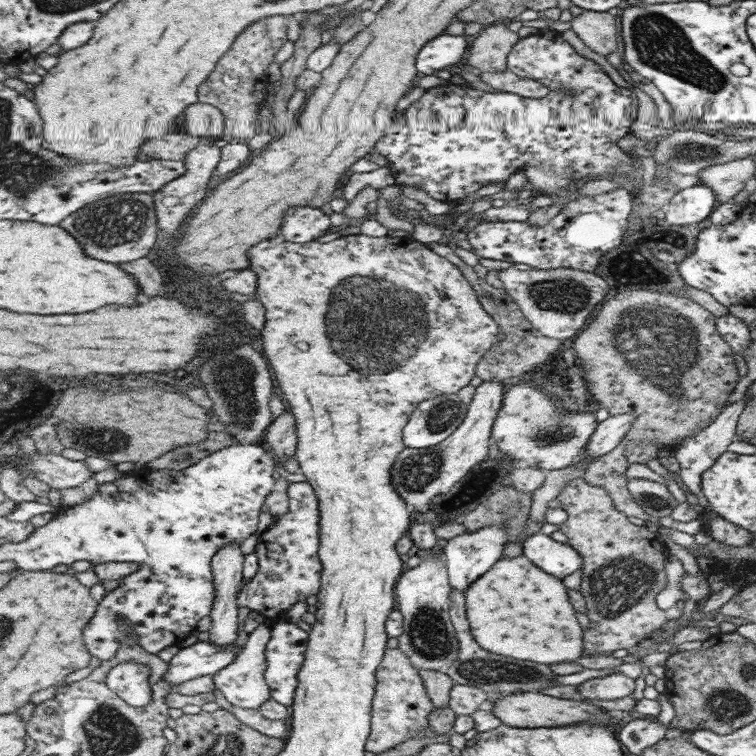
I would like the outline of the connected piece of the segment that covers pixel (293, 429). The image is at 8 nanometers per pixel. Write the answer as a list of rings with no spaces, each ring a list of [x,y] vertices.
[[[283,413],[277,417],[266,432],[266,441],[269,442],[275,454],[275,462],[280,466],[280,462],[285,462],[298,450],[298,421],[295,414]]]

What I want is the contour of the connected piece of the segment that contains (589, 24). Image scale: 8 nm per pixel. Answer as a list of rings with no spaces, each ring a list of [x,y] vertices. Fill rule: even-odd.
[[[587,10],[573,17],[571,20],[571,30],[594,52],[607,56],[607,54],[613,54],[617,50],[617,46],[619,46],[617,26],[615,26],[615,21],[617,20],[619,20],[619,13],[617,11],[595,12]]]

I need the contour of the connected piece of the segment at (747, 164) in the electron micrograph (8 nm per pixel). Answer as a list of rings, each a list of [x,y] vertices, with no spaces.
[[[747,157],[709,166],[697,173],[697,177],[702,184],[714,190],[721,204],[732,202],[732,198],[743,190],[743,184],[753,177],[754,172],[755,163],[752,157]]]

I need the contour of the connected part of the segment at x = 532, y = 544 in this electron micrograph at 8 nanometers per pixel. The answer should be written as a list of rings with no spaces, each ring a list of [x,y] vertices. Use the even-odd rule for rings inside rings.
[[[539,532],[529,536],[523,542],[522,550],[539,568],[561,579],[584,568],[584,558],[574,546],[557,542],[547,534]]]

